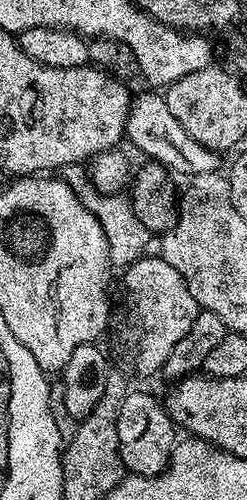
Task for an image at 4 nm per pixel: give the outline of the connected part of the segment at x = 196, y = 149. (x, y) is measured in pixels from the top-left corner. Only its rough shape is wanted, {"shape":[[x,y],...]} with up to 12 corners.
{"shape":[[165,96],[133,98],[125,140],[175,174],[219,172]]}

